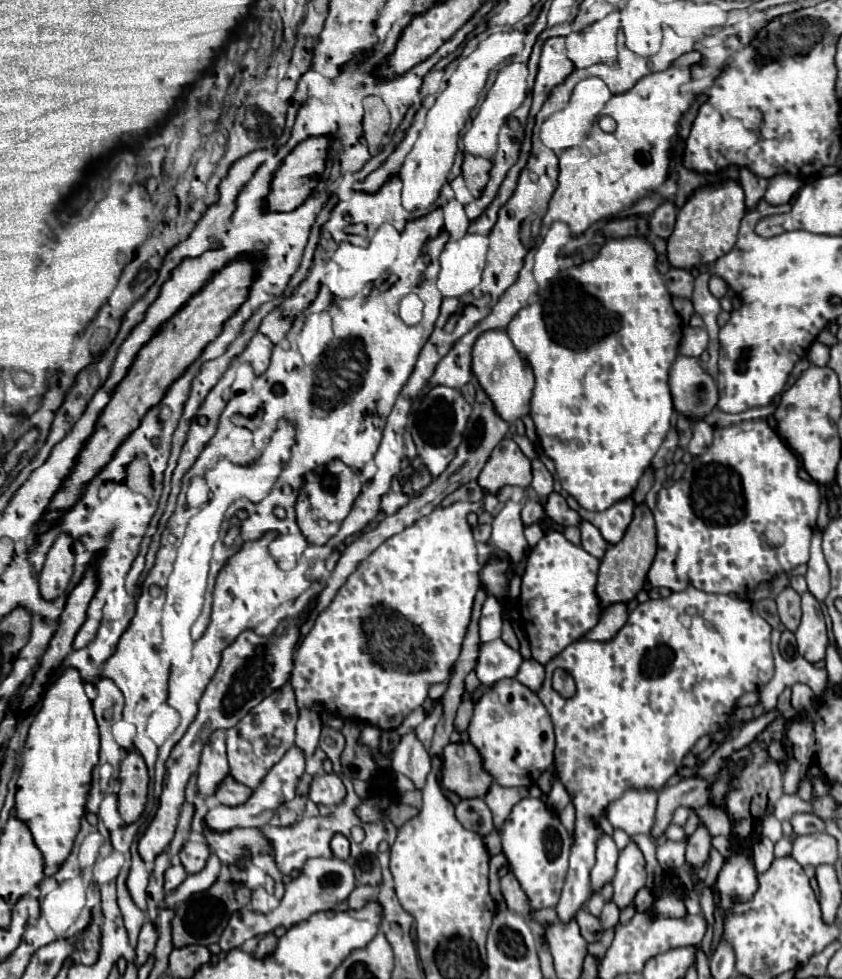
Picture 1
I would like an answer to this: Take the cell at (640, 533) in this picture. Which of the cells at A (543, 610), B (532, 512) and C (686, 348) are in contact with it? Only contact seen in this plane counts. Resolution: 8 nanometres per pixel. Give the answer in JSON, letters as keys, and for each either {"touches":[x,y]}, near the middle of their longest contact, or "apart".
{"A":{"touches":[596,584]},"B":"apart","C":"apart"}

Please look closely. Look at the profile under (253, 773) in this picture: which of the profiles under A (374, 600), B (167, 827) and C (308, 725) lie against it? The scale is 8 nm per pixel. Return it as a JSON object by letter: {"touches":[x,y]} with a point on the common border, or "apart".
{"A":{"touches":[294,693]},"B":{"touches":[257,705]},"C":{"touches":[295,726]}}

